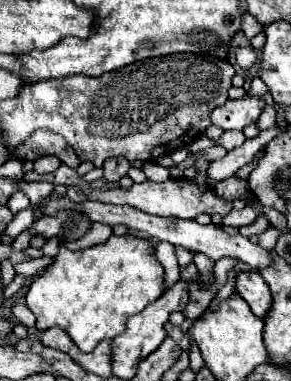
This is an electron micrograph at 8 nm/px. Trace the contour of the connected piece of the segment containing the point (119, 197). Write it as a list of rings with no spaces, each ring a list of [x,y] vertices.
[[[64,163],[50,175],[38,175],[38,173],[30,171],[30,173],[24,175],[24,179],[26,181],[48,181],[48,183],[54,183],[54,185],[78,185],[88,199],[102,201],[102,203],[116,203],[116,205],[132,205],[132,207],[136,207],[140,211],[146,211],[146,213],[152,213],[152,215],[162,215],[162,217],[164,215],[174,215],[174,217],[182,217],[182,219],[194,219],[200,213],[208,213],[208,215],[220,213],[220,215],[226,215],[232,209],[232,203],[226,203],[224,199],[220,199],[220,197],[216,197],[212,193],[212,187],[208,187],[208,185],[192,185],[186,179],[168,179],[164,183],[144,181],[144,183],[134,183],[128,189],[124,189],[124,187],[94,189],[90,183],[86,183],[76,173],[76,169],[72,169],[72,167],[64,165]]]

